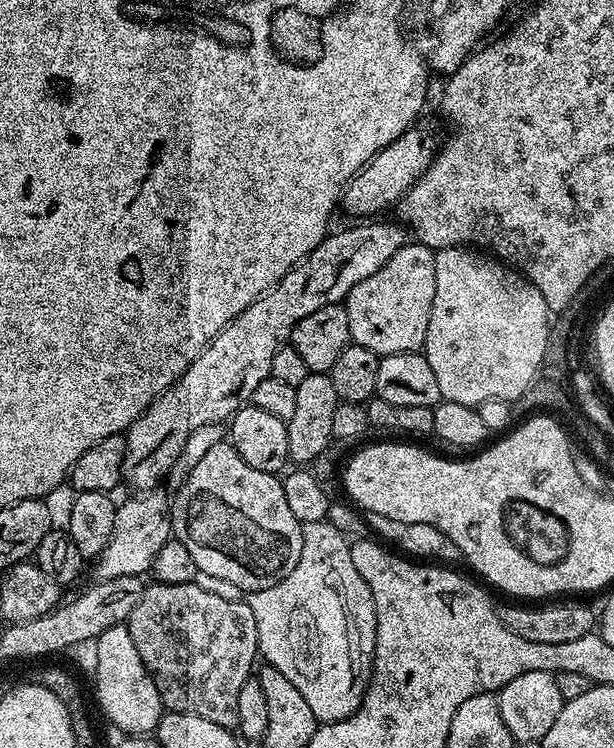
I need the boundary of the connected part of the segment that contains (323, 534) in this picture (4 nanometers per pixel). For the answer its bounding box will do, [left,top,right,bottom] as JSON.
[246,519,376,724]

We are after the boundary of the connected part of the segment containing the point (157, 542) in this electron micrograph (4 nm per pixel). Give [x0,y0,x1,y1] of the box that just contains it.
[95,491,172,581]

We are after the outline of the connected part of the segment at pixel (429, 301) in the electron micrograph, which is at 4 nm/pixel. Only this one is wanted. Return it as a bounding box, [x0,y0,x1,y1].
[343,242,436,356]

